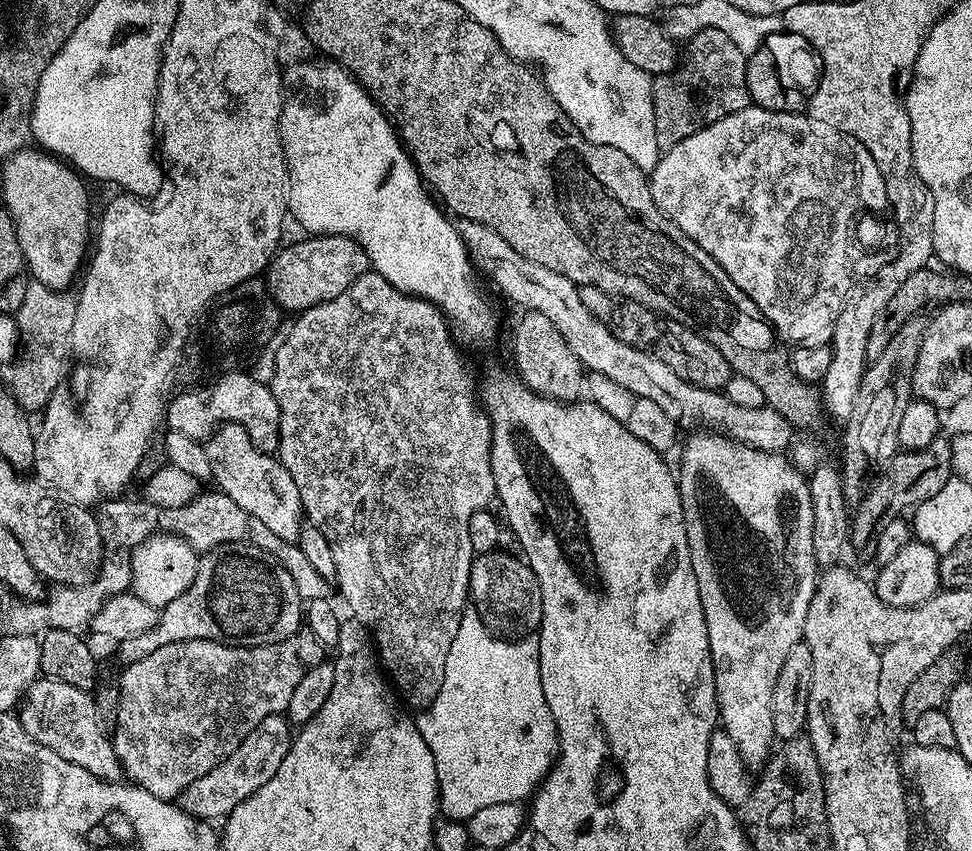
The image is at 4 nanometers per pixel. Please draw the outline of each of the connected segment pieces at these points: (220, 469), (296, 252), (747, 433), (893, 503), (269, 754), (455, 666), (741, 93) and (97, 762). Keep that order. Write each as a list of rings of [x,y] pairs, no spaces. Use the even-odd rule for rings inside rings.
[[[222,424],[204,444],[206,458],[210,458],[211,479],[216,480],[215,487],[229,495],[243,510],[261,520],[267,529],[272,530],[280,540],[295,541],[302,529],[305,519],[304,507],[300,505],[298,486],[294,486],[294,478],[286,470],[286,466],[273,453],[263,452],[253,442],[248,431],[241,424]]]
[[[316,236],[304,239],[308,240],[300,240],[297,244],[285,243],[273,256],[272,263],[266,269],[268,292],[285,313],[299,314],[322,302],[330,302],[330,298],[338,298],[338,294],[342,294],[342,290],[346,290],[346,286],[350,286],[354,278],[362,278],[362,274],[370,268],[368,255],[357,240],[345,236]]]
[[[460,220],[458,227],[460,237],[468,248],[468,257],[472,259],[473,269],[479,275],[481,272],[489,276],[500,287],[501,294],[521,304],[521,309],[546,314],[546,318],[554,322],[558,334],[566,338],[566,346],[574,350],[589,373],[597,372],[605,376],[610,383],[625,388],[629,397],[637,400],[650,398],[650,402],[656,403],[681,429],[707,426],[719,430],[731,440],[763,452],[783,453],[793,443],[794,426],[777,408],[738,406],[728,400],[723,391],[699,388],[678,378],[678,374],[674,374],[674,370],[670,370],[662,358],[622,342],[608,325],[590,314],[590,310],[582,306],[578,285],[570,282],[570,278],[562,278],[562,274],[557,274],[555,270],[546,270],[546,266],[538,266],[538,262],[522,258],[522,254],[518,254],[518,250],[514,250],[514,246],[510,246],[502,234],[494,234],[490,226],[482,226],[473,220]]]
[[[936,436],[934,442],[922,450],[897,451],[892,461],[880,469],[868,491],[855,505],[850,516],[850,540],[854,548],[856,544],[857,550],[866,558],[874,556],[879,532],[888,522],[903,517],[909,510],[915,509],[917,504],[926,502],[926,498],[934,498],[934,494],[938,494],[938,490],[942,490],[942,486],[953,479],[952,440],[946,436]]]
[[[277,714],[262,718],[262,722],[258,722],[258,726],[254,726],[254,730],[246,734],[246,738],[242,738],[240,745],[228,757],[206,774],[202,774],[202,778],[190,782],[186,790],[182,790],[178,798],[180,809],[197,820],[223,821],[232,813],[234,806],[238,806],[238,802],[246,802],[246,798],[250,798],[254,790],[266,786],[266,782],[270,782],[270,778],[278,774],[282,758],[286,758],[292,748],[293,735],[294,728],[287,715]]]
[[[466,610],[460,619],[458,634],[454,634],[454,642],[450,642],[450,654],[446,654],[446,670],[442,678],[442,686],[427,709],[415,717],[422,738],[426,738],[426,746],[430,746],[430,754],[434,754],[434,766],[438,770],[438,786],[440,787],[440,812],[447,819],[467,822],[478,810],[486,806],[502,802],[521,803],[527,801],[548,776],[548,771],[556,762],[556,753],[560,751],[560,740],[556,737],[554,718],[550,714],[550,706],[546,706],[546,694],[542,694],[542,674],[538,666],[538,643],[532,638],[505,638],[493,634],[485,626],[475,610]]]
[[[702,30],[683,45],[682,59],[671,72],[652,81],[654,130],[662,150],[672,148],[682,138],[702,130],[707,124],[749,107],[746,86],[748,56],[722,30]]]
[[[40,678],[24,693],[18,715],[20,725],[26,734],[30,734],[30,738],[54,750],[54,754],[66,758],[66,762],[82,766],[82,770],[90,770],[103,780],[121,779],[120,759],[116,756],[111,735],[101,723],[96,697],[91,691],[70,686],[61,680]]]

